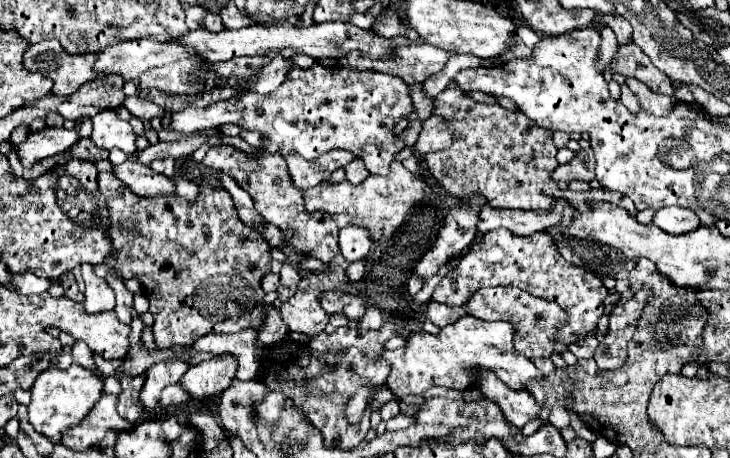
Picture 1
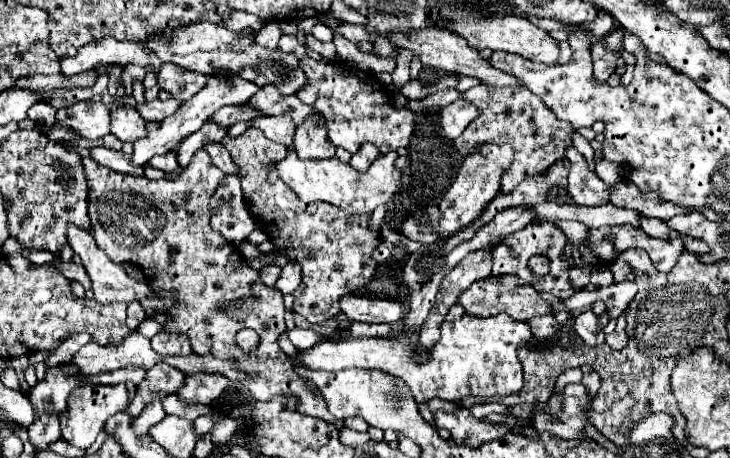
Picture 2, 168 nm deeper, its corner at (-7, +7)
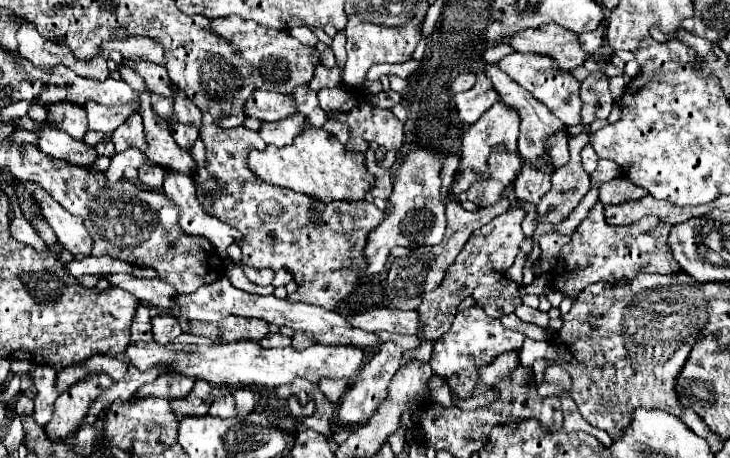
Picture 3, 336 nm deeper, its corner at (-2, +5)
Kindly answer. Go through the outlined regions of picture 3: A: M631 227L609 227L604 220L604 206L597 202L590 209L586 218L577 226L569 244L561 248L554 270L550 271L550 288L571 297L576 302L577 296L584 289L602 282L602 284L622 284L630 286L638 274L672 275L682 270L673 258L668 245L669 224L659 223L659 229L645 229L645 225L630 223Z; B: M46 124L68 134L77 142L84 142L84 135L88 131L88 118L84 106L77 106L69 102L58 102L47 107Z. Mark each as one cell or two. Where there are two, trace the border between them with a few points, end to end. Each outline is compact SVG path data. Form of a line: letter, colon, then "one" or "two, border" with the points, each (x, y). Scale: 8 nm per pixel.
A: one
B: one

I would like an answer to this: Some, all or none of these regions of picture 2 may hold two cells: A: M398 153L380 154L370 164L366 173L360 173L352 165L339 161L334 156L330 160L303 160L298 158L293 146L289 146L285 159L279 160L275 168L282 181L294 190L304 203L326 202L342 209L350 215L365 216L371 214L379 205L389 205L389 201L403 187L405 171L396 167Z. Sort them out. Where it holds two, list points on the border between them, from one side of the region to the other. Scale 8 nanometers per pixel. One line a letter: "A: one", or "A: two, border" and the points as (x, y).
A: one

